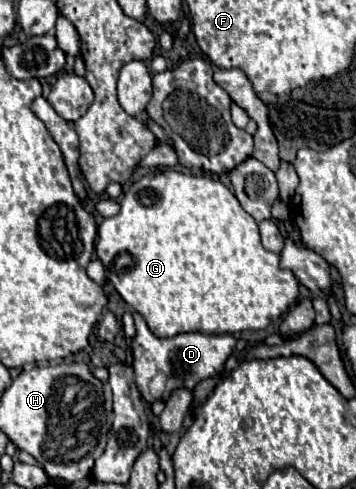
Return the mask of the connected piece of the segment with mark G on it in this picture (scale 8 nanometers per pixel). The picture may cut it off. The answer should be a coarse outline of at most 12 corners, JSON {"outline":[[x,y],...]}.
{"outline":[[222,182],[128,184],[96,254],[160,338],[298,298]]}

